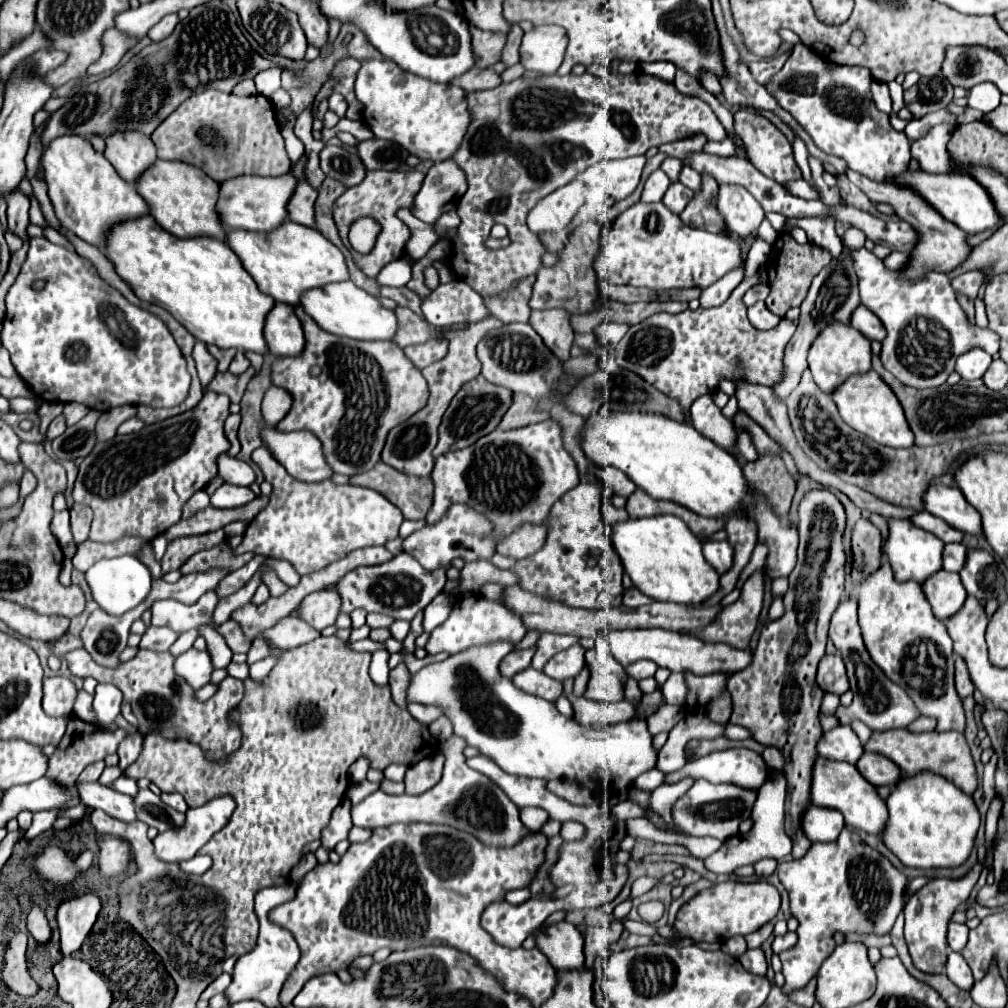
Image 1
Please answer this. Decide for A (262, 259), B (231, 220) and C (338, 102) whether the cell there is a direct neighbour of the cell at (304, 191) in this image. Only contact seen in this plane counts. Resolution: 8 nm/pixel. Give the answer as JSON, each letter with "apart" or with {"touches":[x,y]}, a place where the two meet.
{"A":{"touches":[300,223]},"B":{"touches":[291,194]},"C":"apart"}

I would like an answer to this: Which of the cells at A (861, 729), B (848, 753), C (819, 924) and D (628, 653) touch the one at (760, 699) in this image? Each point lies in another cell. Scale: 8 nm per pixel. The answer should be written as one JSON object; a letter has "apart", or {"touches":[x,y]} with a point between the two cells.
{"A":"apart","B":{"touches":[817,742]},"C":{"touches":[804,855]},"D":{"touches":[745,667]}}

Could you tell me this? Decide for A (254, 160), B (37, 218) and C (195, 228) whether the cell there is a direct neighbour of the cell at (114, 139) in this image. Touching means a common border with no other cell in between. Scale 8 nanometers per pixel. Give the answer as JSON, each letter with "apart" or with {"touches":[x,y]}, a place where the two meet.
{"A":{"touches":[155,146]},"B":"apart","C":{"touches":[144,171]}}

